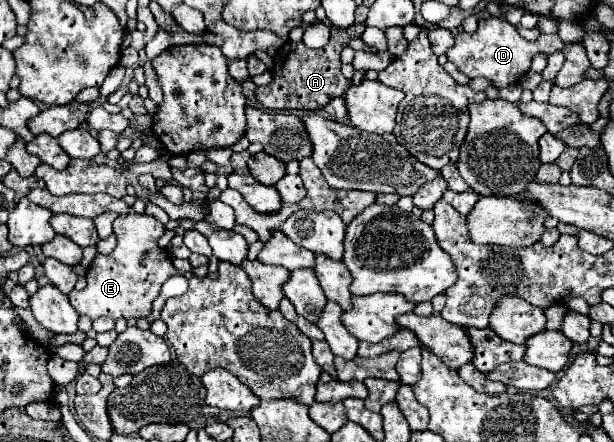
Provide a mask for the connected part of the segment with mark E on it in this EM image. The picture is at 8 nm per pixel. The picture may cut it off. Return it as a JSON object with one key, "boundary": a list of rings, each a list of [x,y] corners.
{"boundary":[[[128,213],[116,217],[114,235],[118,241],[116,249],[108,255],[96,255],[86,273],[86,287],[82,291],[72,289],[70,303],[78,315],[88,315],[90,319],[148,317],[152,313],[154,299],[160,295],[162,283],[170,275],[180,273],[172,265],[172,255],[156,245],[156,241],[164,235],[164,225],[146,213]]]}

